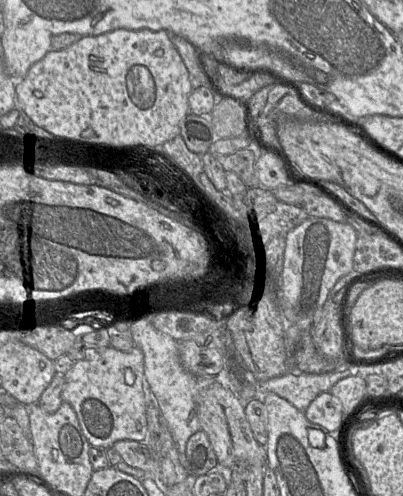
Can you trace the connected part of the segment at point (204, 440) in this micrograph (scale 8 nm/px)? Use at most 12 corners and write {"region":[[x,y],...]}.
{"region":[[201,429],[186,445],[190,476],[205,475],[218,460]]}

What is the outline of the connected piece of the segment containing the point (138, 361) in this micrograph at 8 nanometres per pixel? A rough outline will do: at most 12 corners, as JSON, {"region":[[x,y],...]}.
{"region":[[144,354],[75,361],[62,399],[91,446],[146,441]]}

